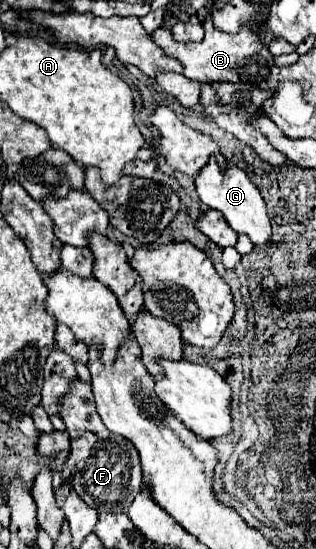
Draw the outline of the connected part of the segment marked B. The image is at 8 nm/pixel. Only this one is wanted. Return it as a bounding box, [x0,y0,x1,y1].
[151,16,273,84]

